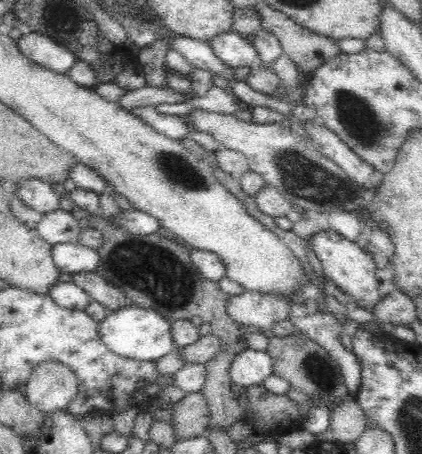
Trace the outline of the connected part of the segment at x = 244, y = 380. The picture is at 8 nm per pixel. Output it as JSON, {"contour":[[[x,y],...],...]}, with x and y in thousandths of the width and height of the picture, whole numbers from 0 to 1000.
{"contour":[[[592,767],[562,778],[545,804],[545,835],[571,852],[618,846],[645,826],[645,789],[628,773]]]}

